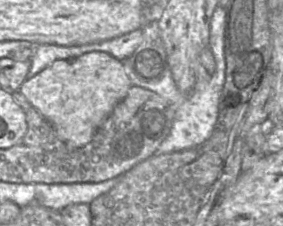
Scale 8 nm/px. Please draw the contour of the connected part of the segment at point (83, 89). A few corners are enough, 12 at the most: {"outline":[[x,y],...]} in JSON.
{"outline":[[93,51],[56,60],[19,92],[61,140],[91,141],[132,86]]}

